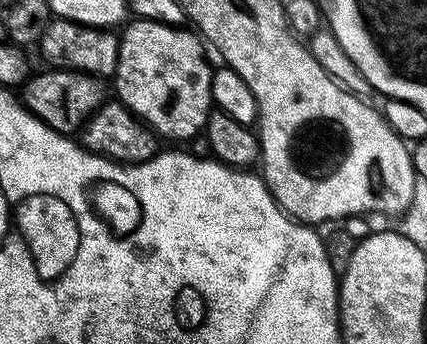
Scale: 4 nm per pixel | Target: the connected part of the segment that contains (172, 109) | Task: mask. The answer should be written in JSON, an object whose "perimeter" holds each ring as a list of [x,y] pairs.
{"perimeter":[[[146,16],[130,22],[119,34],[119,63],[113,75],[114,97],[136,118],[146,122],[160,139],[172,138],[175,141],[172,143],[183,144],[186,138],[195,138],[198,134],[200,137],[213,109],[213,66],[207,63],[208,51],[200,35],[187,28],[149,20]]]}

